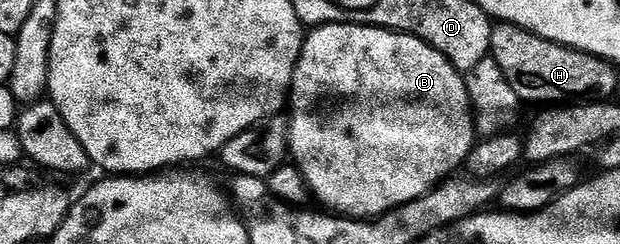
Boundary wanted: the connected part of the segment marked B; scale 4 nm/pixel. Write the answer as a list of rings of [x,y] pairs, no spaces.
[[[340,23],[338,25],[320,25],[312,28],[304,36],[303,50],[293,75],[293,83],[289,94],[289,124],[291,126],[290,160],[301,171],[307,181],[307,188],[320,201],[320,206],[346,215],[352,219],[374,219],[388,213],[390,209],[401,207],[418,197],[424,197],[440,183],[452,176],[454,169],[462,170],[471,150],[477,144],[475,127],[476,114],[473,112],[471,96],[467,90],[464,74],[449,63],[449,59],[441,51],[437,51],[420,37],[412,33],[397,33],[394,29],[380,29],[373,25],[356,25]]]

